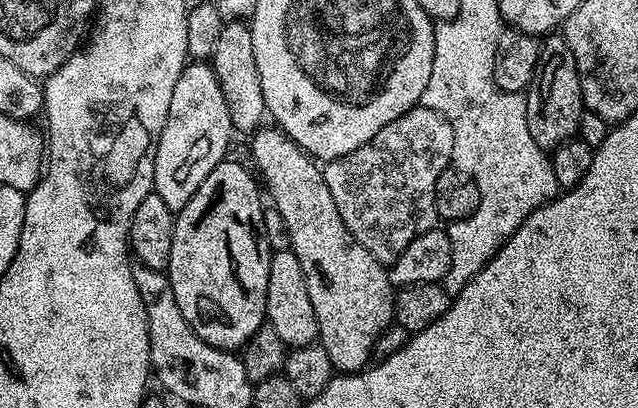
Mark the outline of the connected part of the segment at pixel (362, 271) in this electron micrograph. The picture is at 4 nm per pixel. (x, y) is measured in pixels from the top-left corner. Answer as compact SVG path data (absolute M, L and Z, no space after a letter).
M266 124L255 130L249 142L250 154L258 165L257 173L265 185L266 182L270 185L269 201L284 218L291 237L290 249L300 260L300 268L304 268L308 296L312 300L318 321L318 342L324 352L328 352L328 360L332 360L335 371L344 374L359 373L371 361L377 338L395 321L396 288L390 282L387 267L378 262L376 256L372 256L372 252L368 252L368 248L364 248L364 244L360 244L356 236L352 236L352 232L348 232L344 220L340 220L336 200L332 200L332 192L328 192L328 184L324 184L322 166L315 159L274 124Z

